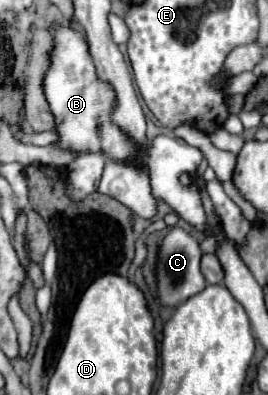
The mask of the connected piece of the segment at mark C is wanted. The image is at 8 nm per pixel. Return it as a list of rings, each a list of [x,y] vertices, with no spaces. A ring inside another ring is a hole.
[[[173,227],[165,237],[163,245],[157,249],[157,263],[155,263],[155,275],[157,275],[157,299],[161,305],[177,307],[181,301],[189,299],[191,295],[203,291],[207,287],[205,277],[199,271],[201,263],[201,249],[199,241],[185,229]]]

